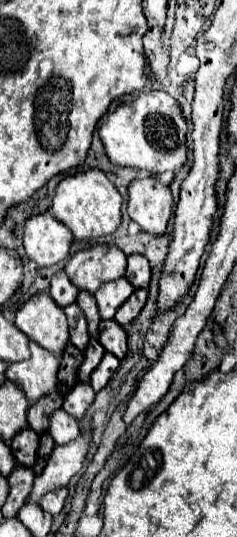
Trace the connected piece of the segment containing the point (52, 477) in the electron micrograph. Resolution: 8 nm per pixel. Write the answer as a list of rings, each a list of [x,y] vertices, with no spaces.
[[[80,433],[74,443],[66,443],[66,447],[54,447],[44,471],[40,477],[34,479],[34,489],[28,497],[28,503],[38,503],[38,499],[58,487],[66,487],[72,475],[76,475],[82,469],[84,457],[90,449],[92,435]]]

